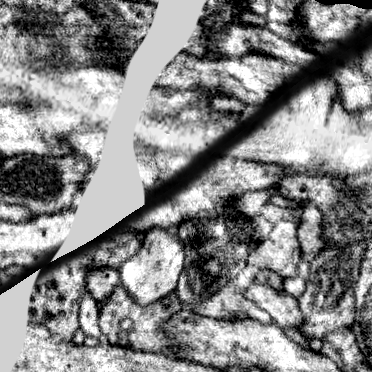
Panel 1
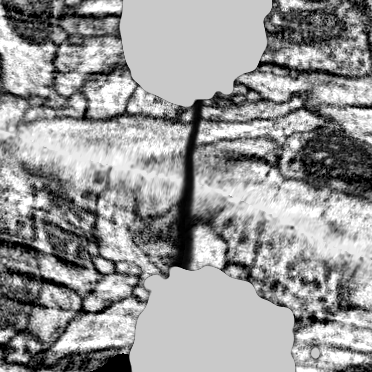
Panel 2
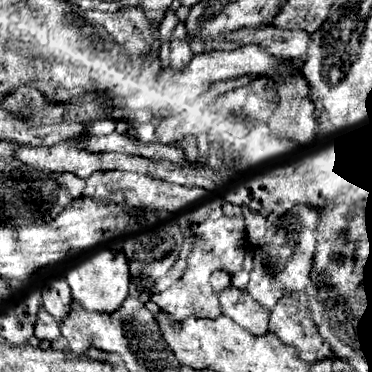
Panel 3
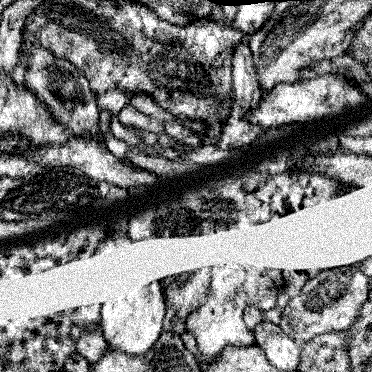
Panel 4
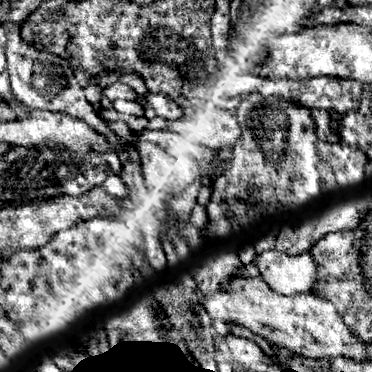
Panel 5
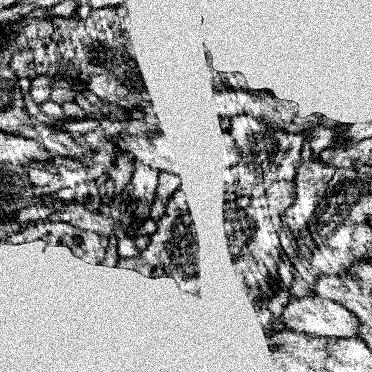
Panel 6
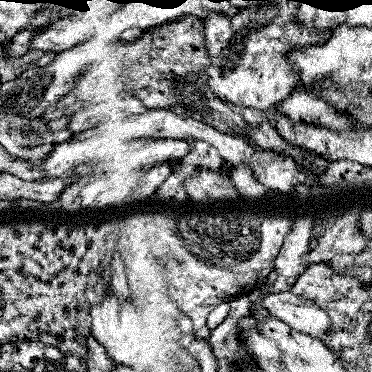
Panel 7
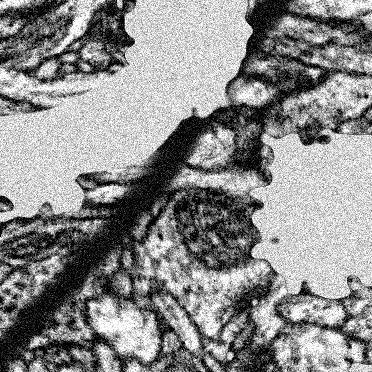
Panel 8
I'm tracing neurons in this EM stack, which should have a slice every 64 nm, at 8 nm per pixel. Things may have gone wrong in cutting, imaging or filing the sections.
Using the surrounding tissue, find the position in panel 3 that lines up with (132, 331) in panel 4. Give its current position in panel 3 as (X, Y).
(98, 297)

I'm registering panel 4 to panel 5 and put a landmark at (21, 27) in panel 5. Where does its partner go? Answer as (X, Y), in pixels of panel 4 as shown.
(28, 15)

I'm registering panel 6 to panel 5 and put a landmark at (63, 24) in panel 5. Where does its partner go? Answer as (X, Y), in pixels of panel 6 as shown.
(14, 36)

